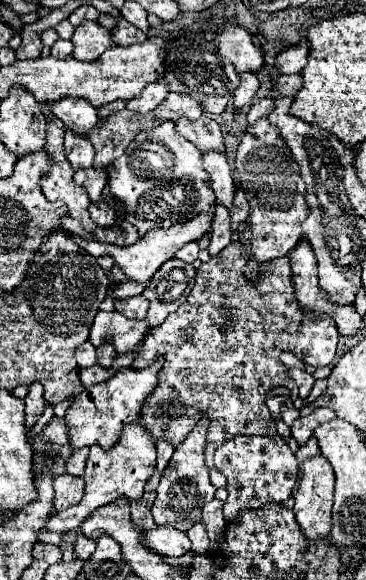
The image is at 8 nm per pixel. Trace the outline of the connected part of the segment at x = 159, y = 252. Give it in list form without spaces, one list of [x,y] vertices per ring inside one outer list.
[[[206,212],[204,216],[196,216],[196,220],[188,220],[188,224],[176,224],[172,228],[154,228],[152,232],[148,232],[144,238],[140,238],[136,244],[132,246],[112,246],[112,244],[104,244],[104,242],[98,242],[98,240],[84,240],[80,236],[74,236],[76,242],[80,244],[80,248],[84,248],[86,252],[90,252],[92,256],[96,258],[102,258],[102,256],[110,256],[114,258],[114,264],[118,264],[122,268],[122,272],[126,274],[128,280],[134,280],[134,282],[148,282],[152,278],[152,274],[170,258],[174,258],[174,254],[188,242],[194,242],[198,240],[200,236],[204,236],[208,230],[210,230],[210,222],[212,222],[212,212]]]

